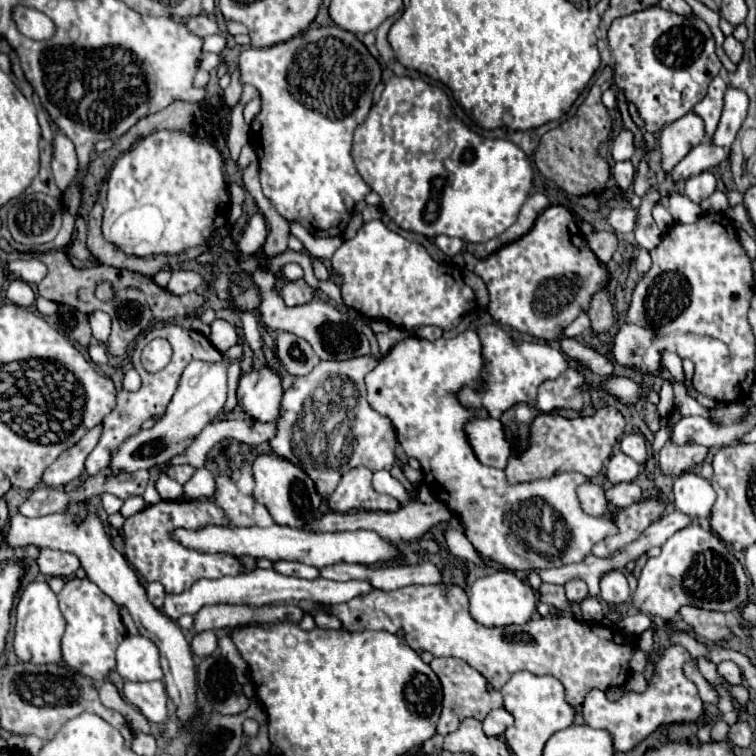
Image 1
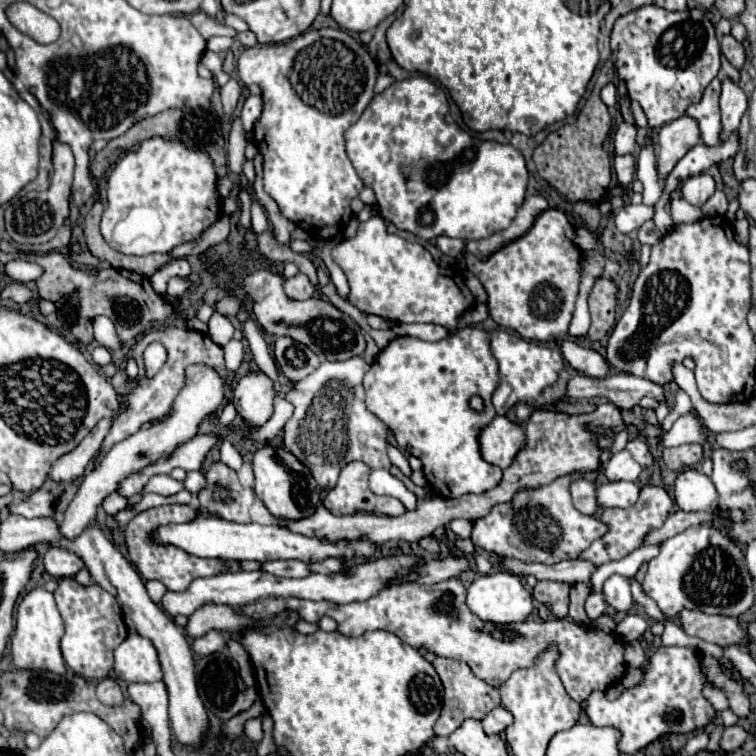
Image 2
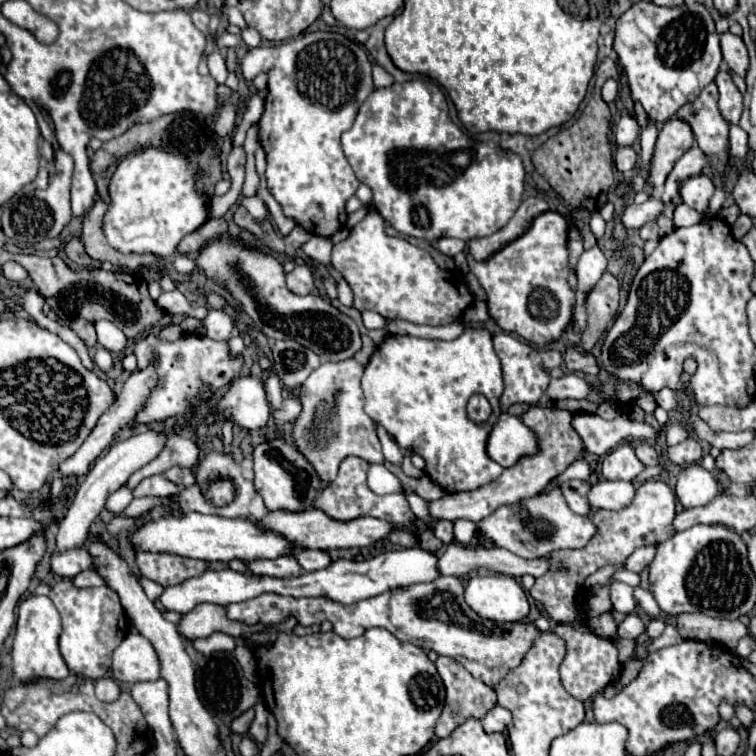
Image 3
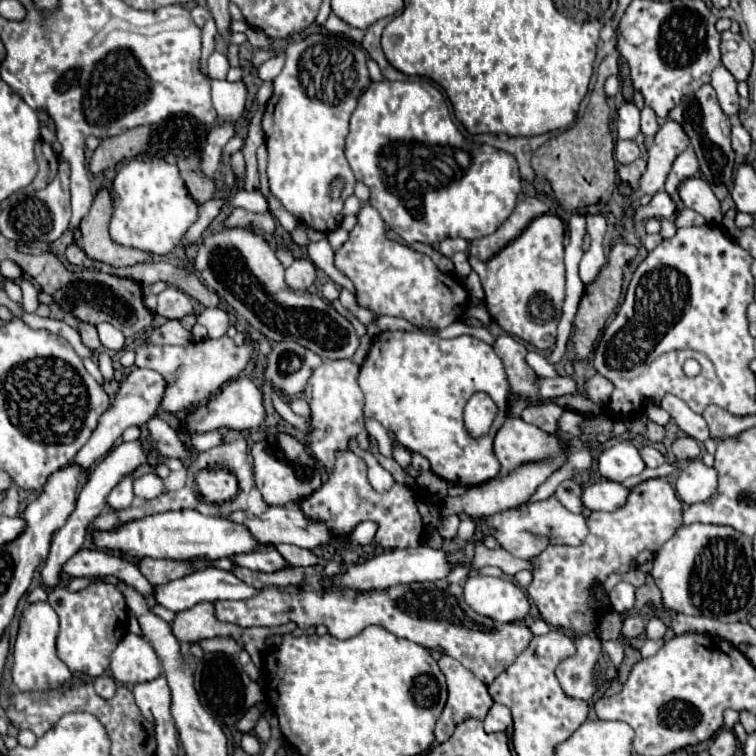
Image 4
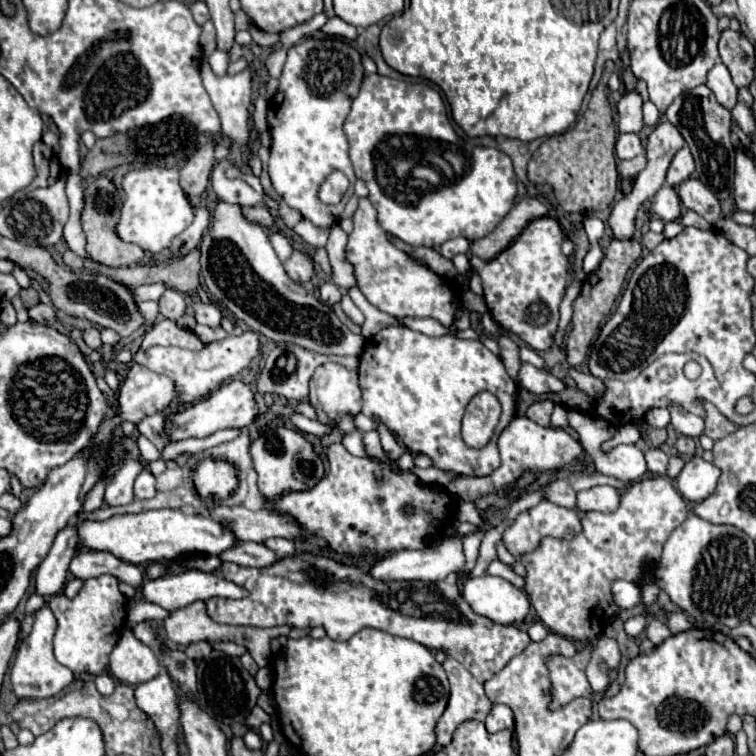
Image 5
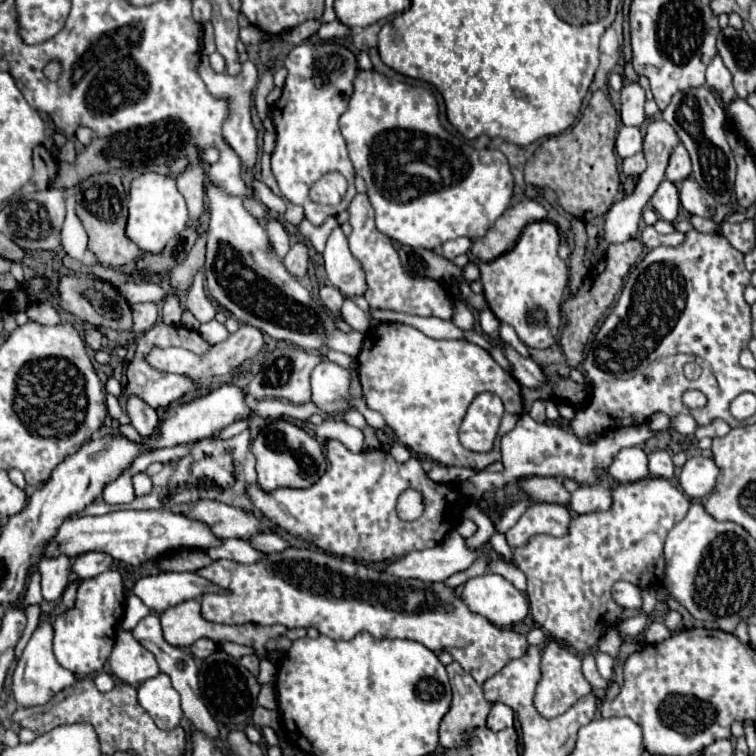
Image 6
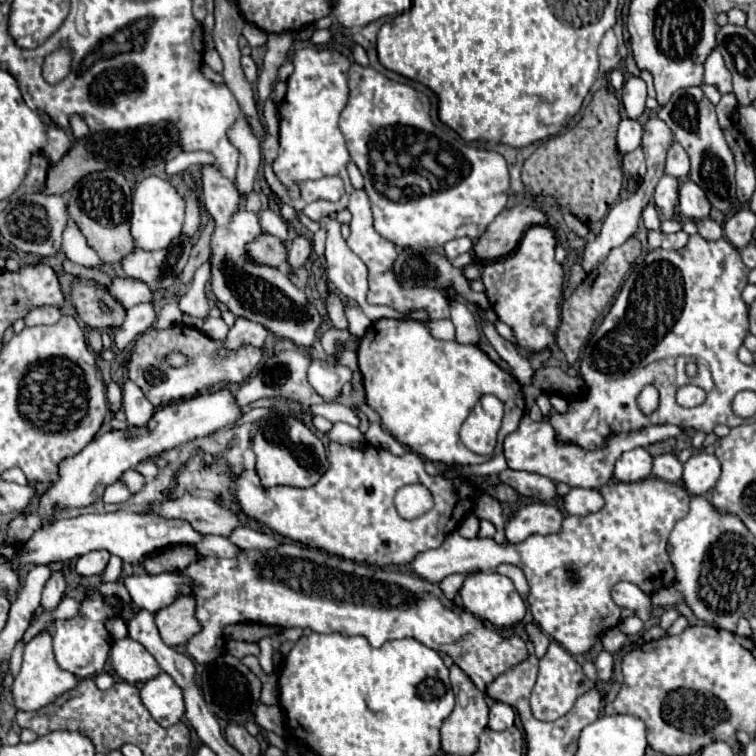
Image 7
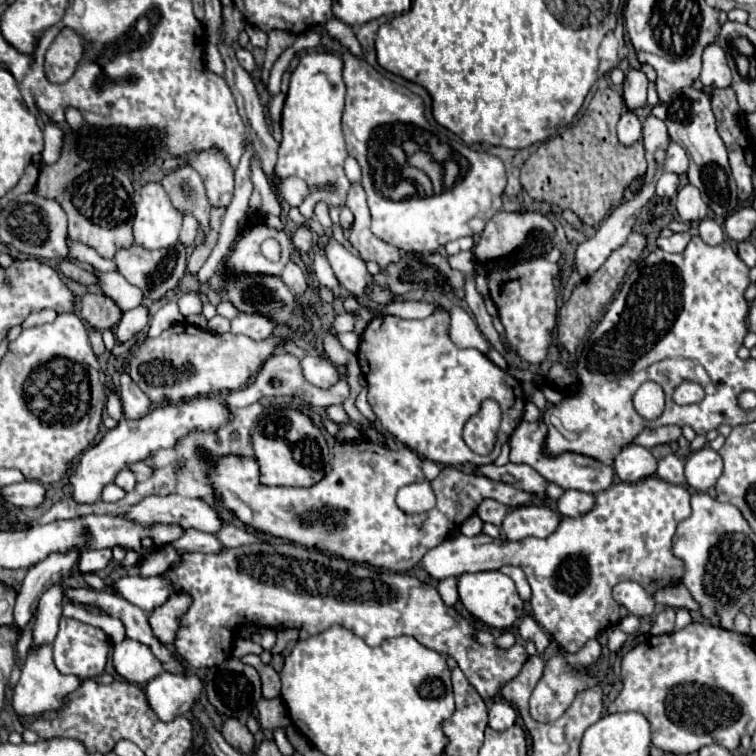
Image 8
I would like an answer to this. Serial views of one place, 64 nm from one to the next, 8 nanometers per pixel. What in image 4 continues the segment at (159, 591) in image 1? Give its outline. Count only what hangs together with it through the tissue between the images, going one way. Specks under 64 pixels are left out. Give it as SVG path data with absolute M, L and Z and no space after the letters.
M78 550L62 568L72 578L98 578L116 576L142 594L152 594L152 584L142 576L134 562L128 562L116 554L104 550Z

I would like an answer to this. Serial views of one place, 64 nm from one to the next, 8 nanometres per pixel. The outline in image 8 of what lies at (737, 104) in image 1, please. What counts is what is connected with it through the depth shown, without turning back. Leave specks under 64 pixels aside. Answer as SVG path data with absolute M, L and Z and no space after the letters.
M712 42L704 48L700 80L704 86L710 86L710 88L726 88L732 82L726 54L724 54L722 46L718 46L716 42Z

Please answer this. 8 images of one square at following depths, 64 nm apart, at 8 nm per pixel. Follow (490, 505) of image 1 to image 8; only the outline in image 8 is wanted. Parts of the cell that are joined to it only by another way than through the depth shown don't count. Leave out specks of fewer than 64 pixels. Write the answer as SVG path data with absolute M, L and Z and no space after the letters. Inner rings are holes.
M434 312L424 320L404 320L398 316L376 316L366 326L364 334L360 336L360 350L358 360L360 368L368 382L368 402L376 414L376 420L382 428L386 428L394 438L398 438L404 446L412 448L414 452L422 454L428 460L438 464L456 466L456 464L490 464L498 458L502 444L510 438L516 430L518 422L524 414L524 392L522 384L506 370L500 370L494 362L490 362L484 354L474 348L456 348L448 336L450 314L448 312ZM484 400L496 400L502 412L502 424L496 434L496 448L488 456L474 454L464 438L462 428L472 418L472 414L480 412L480 404ZM532 504L508 512L502 522L502 532L508 540L522 540L528 536L546 538L556 530L558 524L560 516L552 508Z

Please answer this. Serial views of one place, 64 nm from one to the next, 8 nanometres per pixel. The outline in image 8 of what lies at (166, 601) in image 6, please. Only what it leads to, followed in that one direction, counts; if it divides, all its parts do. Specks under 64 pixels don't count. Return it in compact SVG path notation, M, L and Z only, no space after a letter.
M122 576L116 584L116 594L128 600L130 604L138 606L144 612L152 612L154 608L162 606L172 594L170 582L156 576L156 578L142 578L142 576Z

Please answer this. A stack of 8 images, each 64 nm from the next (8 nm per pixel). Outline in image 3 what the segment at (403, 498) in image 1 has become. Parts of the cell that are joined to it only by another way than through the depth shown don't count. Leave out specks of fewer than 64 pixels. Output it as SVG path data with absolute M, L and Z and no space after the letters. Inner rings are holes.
M370 464L368 486L376 494L392 494L394 490L400 488L396 476L392 472L388 472L382 464ZM404 492L406 494L406 498L408 498L408 502L410 502L410 508L414 512L416 517L423 519L431 529L433 529L436 525L436 522L431 518L428 511L428 502L426 500L422 500L418 494L414 494L414 492Z

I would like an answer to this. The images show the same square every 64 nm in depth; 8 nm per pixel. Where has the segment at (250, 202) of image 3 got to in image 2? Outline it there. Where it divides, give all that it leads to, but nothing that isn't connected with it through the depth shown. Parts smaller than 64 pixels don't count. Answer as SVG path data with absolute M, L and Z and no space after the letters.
M252 200L252 232L264 232L268 228L268 218L266 212L262 208L262 204L258 200Z

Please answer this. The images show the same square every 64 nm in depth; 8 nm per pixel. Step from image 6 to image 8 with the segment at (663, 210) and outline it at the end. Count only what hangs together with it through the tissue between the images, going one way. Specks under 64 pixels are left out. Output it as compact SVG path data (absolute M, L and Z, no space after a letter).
M664 172L656 184L656 196L660 198L674 198L674 194L678 192L678 176L672 172Z

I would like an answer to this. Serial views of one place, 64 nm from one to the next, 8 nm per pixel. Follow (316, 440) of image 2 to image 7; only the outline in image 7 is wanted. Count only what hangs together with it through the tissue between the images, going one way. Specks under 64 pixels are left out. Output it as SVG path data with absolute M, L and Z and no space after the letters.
M312 360L308 368L308 382L314 386L314 390L324 396L326 402L332 402L342 386L352 378L352 372L346 366L334 366L326 360Z

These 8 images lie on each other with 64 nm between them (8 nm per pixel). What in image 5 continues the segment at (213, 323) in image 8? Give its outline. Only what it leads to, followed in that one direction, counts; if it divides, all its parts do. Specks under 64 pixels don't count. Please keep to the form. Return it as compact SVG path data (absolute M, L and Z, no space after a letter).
M198 324L198 326L194 328L194 332L196 332L196 336L198 336L204 344L210 344L210 342L214 342L214 340L222 340L222 338L228 336L222 326L202 326L202 324Z

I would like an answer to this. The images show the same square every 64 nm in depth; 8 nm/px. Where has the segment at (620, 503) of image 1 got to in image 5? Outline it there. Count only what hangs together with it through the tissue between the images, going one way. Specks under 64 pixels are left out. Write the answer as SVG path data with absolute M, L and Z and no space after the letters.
M594 486L576 494L576 508L580 512L612 512L620 502L620 492L612 486Z

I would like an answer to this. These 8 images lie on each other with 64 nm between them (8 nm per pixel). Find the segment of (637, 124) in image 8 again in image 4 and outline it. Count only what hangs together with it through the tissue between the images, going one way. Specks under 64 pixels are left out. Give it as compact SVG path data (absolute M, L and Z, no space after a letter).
M618 140L616 142L616 160L620 164L630 164L640 156L640 148L634 140Z

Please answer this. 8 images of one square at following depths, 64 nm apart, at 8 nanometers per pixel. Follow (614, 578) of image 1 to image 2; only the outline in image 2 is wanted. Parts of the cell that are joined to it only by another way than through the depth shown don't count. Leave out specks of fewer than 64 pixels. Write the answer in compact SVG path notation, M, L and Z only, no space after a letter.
M610 576L604 582L602 592L606 596L606 602L612 608L616 608L618 612L628 612L628 610L634 608L634 600L632 600L632 594L630 594L630 584L624 576Z

